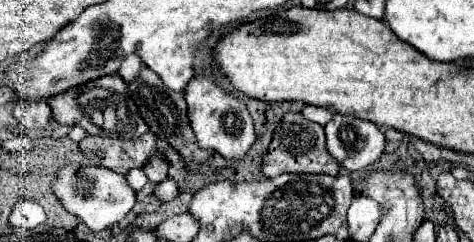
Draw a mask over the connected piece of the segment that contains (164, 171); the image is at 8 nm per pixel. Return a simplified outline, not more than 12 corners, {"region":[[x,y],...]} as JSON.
{"region":[[152,156],[144,166],[150,182],[168,178],[168,162]]}

